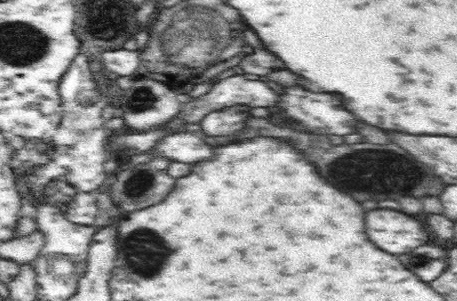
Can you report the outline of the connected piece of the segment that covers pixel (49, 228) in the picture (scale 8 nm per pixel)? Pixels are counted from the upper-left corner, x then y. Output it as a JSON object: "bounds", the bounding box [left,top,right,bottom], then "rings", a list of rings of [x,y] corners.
{"bounds":[34,202,98,260],"rings":[[[46,202],[36,208],[34,219],[44,238],[40,254],[65,254],[71,260],[85,257],[85,252],[88,252],[98,231],[97,226],[71,222],[61,207],[47,205]]]}

